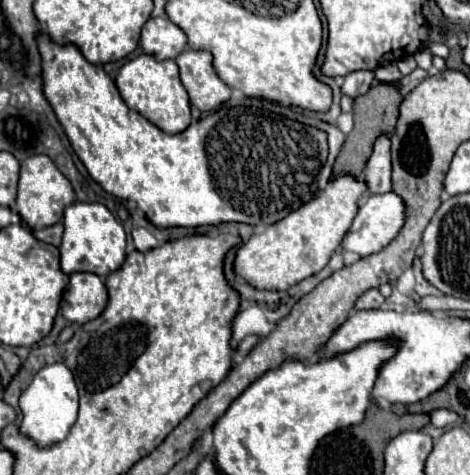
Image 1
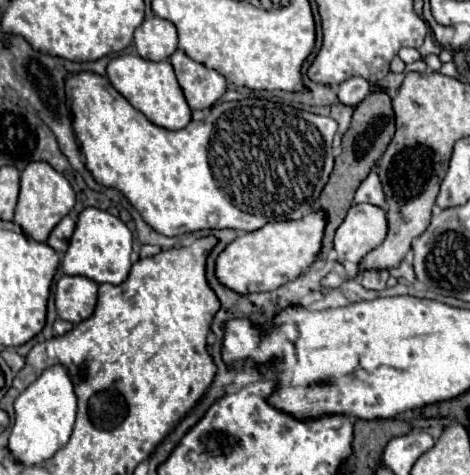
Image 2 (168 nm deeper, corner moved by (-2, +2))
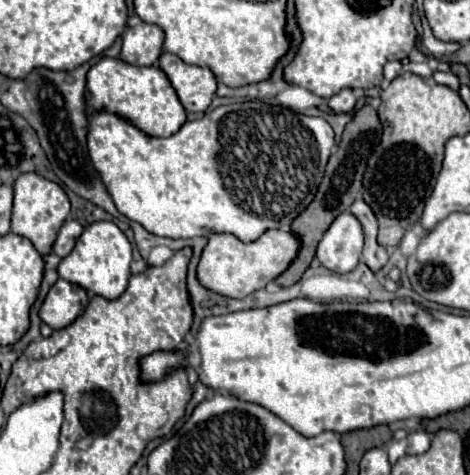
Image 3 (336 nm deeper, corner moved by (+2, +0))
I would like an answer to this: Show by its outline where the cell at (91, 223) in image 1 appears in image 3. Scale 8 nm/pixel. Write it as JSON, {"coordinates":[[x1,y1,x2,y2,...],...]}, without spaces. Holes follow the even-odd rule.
{"coordinates":[[94,222,78,238,74,250,60,262,58,274,60,278,84,288,86,292,98,294,106,300,116,300,128,286,130,262,132,246,128,238,122,234,122,230,114,222]]}

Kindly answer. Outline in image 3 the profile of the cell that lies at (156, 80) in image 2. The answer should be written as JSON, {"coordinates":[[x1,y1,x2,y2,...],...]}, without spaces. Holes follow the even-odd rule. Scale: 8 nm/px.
{"coordinates":[[102,58,86,76,86,104,94,112,110,112,148,136,172,136,186,122,186,112,166,74,156,66,130,66,120,58]]}

